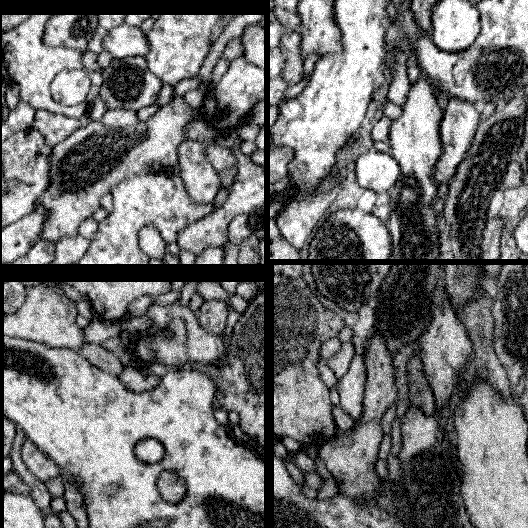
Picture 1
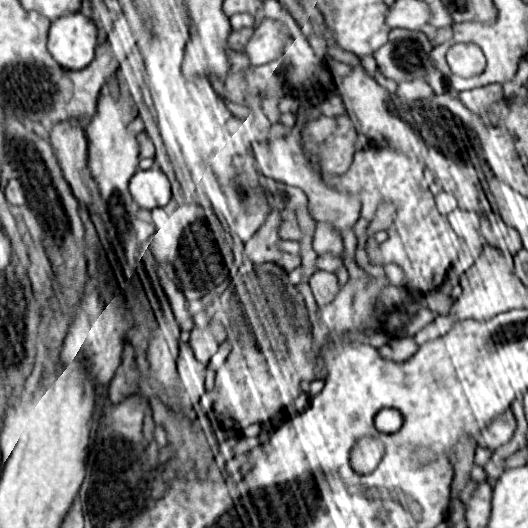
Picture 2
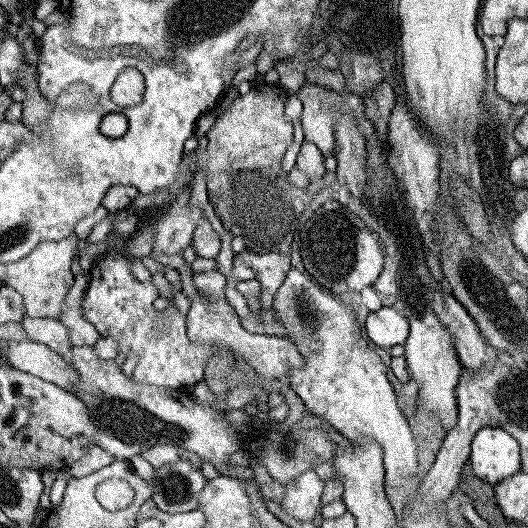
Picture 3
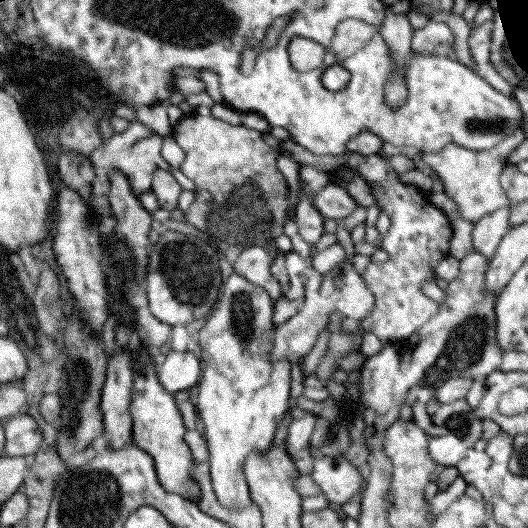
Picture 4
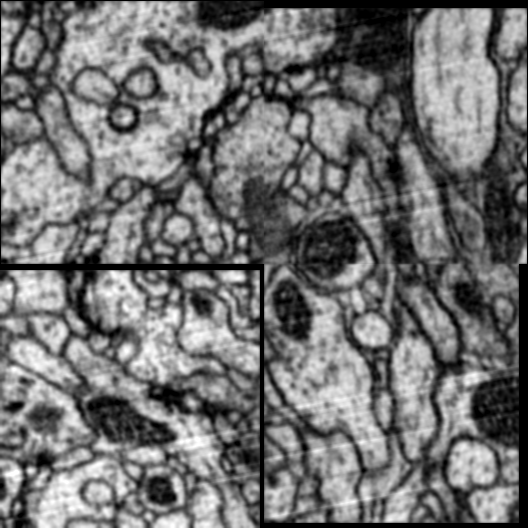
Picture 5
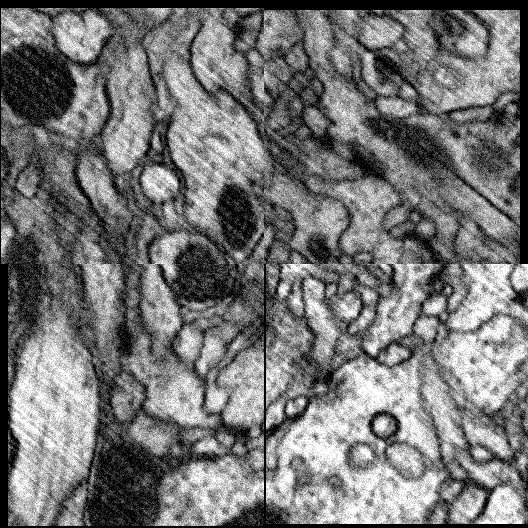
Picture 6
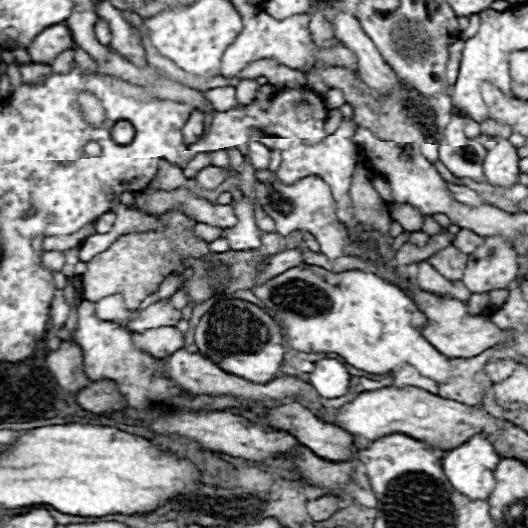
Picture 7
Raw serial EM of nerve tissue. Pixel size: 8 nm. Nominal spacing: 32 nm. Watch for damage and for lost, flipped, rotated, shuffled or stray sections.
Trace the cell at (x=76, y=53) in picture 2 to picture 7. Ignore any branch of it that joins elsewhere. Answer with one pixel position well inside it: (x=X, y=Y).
(x=470, y=468)

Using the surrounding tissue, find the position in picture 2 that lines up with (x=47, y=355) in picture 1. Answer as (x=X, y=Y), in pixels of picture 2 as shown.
(x=490, y=326)

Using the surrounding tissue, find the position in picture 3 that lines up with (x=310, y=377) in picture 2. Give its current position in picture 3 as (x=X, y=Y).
(x=199, y=150)

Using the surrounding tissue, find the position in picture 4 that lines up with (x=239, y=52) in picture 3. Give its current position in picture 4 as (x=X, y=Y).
(x=190, y=75)

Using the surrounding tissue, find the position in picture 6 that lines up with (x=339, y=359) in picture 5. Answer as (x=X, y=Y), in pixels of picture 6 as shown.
(x=196, y=160)

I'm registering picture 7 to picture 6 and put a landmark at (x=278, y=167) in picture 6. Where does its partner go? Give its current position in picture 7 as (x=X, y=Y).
(x=358, y=252)

